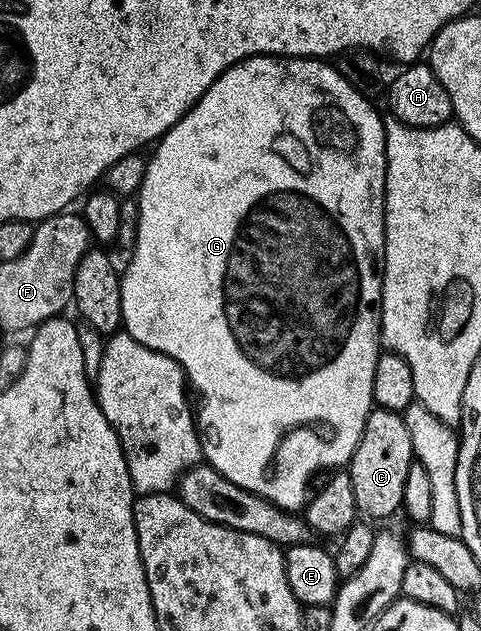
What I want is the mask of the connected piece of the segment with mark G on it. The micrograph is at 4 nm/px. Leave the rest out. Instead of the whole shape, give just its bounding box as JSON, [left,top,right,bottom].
[121,54,387,512]

